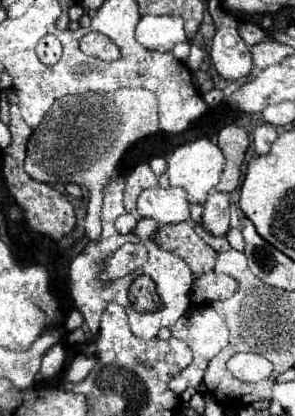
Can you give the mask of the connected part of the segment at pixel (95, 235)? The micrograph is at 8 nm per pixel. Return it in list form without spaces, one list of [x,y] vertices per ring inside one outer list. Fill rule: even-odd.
[[[118,89],[114,93],[84,93],[84,95],[72,95],[56,101],[50,111],[44,115],[40,125],[32,131],[28,145],[26,145],[26,161],[24,169],[26,173],[42,183],[76,183],[90,191],[90,211],[86,211],[86,235],[92,241],[100,239],[100,211],[102,211],[102,197],[104,187],[108,181],[116,175],[118,163],[126,149],[134,145],[138,139],[148,137],[158,131],[158,103],[156,95],[146,89]]]

